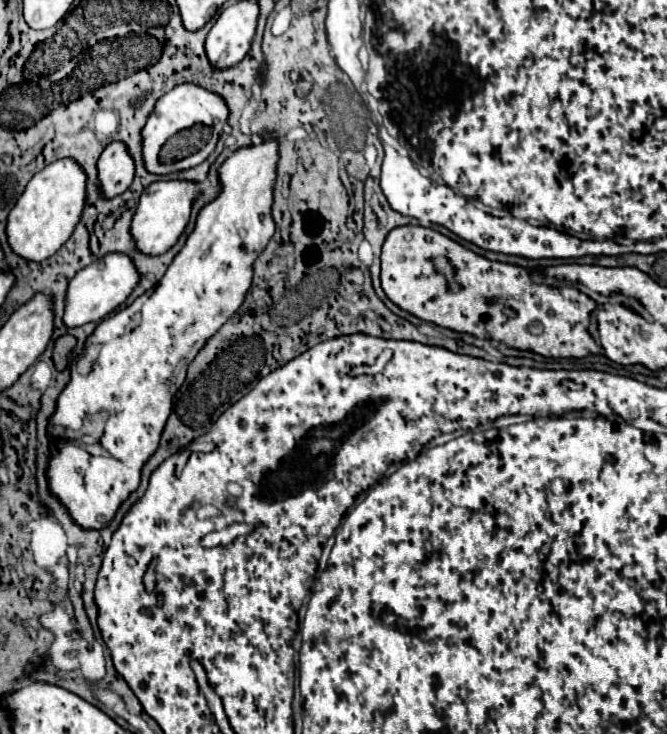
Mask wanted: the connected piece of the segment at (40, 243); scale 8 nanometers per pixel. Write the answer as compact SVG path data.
M61 159L39 171L17 199L15 207L7 217L7 243L13 253L25 261L45 261L51 257L73 233L85 201L85 175L71 159Z

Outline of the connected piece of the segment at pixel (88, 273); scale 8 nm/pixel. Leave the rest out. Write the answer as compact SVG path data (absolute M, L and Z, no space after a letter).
M109 253L105 257L95 259L91 265L77 271L77 275L67 285L65 313L63 313L65 327L73 329L73 327L107 317L129 297L129 293L135 289L137 281L139 281L139 275L137 275L135 267L131 267L131 259L127 255Z

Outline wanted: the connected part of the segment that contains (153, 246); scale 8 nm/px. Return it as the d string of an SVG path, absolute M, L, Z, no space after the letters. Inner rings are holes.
M157 181L151 183L137 205L137 211L131 219L131 237L135 241L137 251L145 255L163 255L167 249L171 249L179 235L183 233L189 215L191 215L191 203L197 197L197 185L189 181Z

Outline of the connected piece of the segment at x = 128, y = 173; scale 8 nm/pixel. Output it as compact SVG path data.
M111 143L105 147L97 161L97 181L103 199L113 199L125 193L133 181L135 165L127 155L123 143Z

